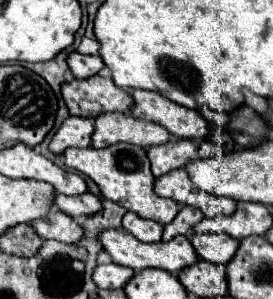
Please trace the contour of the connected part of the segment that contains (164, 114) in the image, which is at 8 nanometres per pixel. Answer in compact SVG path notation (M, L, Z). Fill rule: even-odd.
M130 90L130 96L134 100L132 116L156 122L178 138L204 138L210 132L208 122L196 110L166 100L158 92Z

